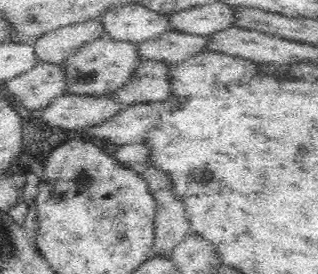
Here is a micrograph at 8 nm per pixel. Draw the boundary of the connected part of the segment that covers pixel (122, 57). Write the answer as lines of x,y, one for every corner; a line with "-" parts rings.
108,37
84,42
61,64
65,77
66,93
97,97
112,93
132,77
138,60
137,45
133,42
113,40

